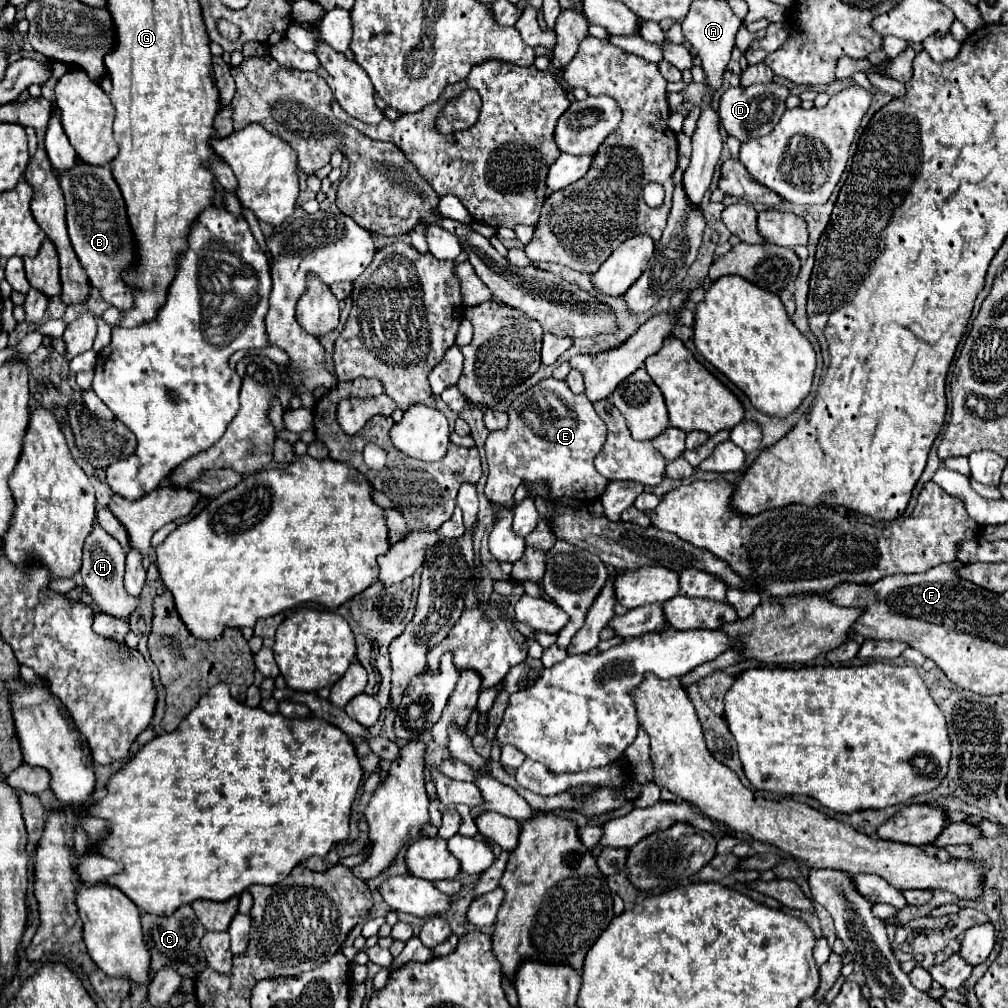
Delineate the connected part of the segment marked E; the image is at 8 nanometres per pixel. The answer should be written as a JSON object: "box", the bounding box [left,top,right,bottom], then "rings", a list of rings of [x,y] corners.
{"box":[486,378,608,510],"rings":[[[546,378],[520,394],[508,410],[508,428],[490,432],[486,458],[490,466],[486,498],[508,510],[514,508],[514,492],[524,482],[544,484],[552,500],[568,496],[582,502],[598,500],[608,480],[594,470],[594,458],[606,440],[606,424],[586,396],[576,396],[560,380]]]}

